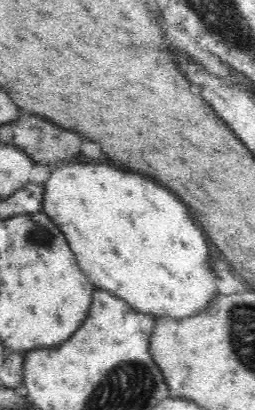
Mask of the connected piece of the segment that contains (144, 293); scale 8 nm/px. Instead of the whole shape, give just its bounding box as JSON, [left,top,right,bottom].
[42,162,217,320]

